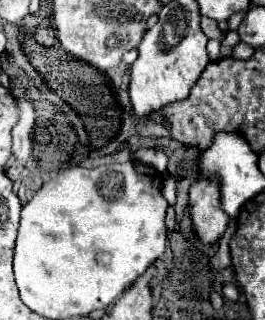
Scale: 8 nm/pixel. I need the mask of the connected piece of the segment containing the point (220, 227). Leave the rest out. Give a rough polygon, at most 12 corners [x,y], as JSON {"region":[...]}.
{"region":[[196,177],[188,209],[204,245],[224,237],[230,217],[216,181]]}

